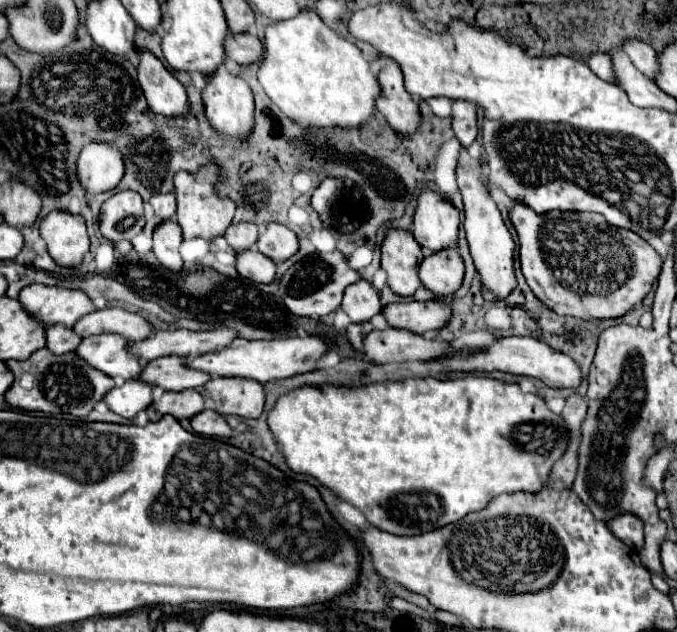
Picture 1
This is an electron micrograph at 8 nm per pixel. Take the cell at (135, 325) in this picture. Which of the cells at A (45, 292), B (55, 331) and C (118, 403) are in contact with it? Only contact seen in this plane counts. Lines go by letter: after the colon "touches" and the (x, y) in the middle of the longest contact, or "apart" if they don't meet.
A: touches (83, 315)
B: touches (77, 334)
C: apart

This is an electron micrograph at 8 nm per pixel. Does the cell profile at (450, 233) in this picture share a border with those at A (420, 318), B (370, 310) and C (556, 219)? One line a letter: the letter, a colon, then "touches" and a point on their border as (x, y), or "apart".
A: apart
B: apart
C: apart

